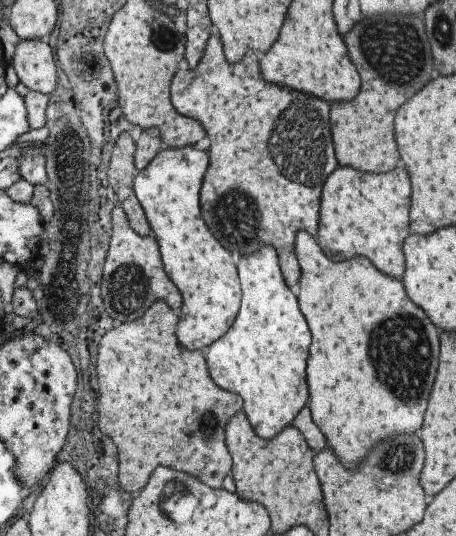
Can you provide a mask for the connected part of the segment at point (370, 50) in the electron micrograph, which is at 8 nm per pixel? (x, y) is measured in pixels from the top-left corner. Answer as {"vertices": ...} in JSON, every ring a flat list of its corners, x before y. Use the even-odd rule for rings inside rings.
{"vertices":[[373,16,355,24,351,32,343,36,343,42,347,46,347,56,361,78,361,90,355,100,347,104,333,104,329,110,335,158,339,166,349,166,356,171,389,172,399,162,393,140,395,110,431,80,433,64,423,22,413,16]]}

